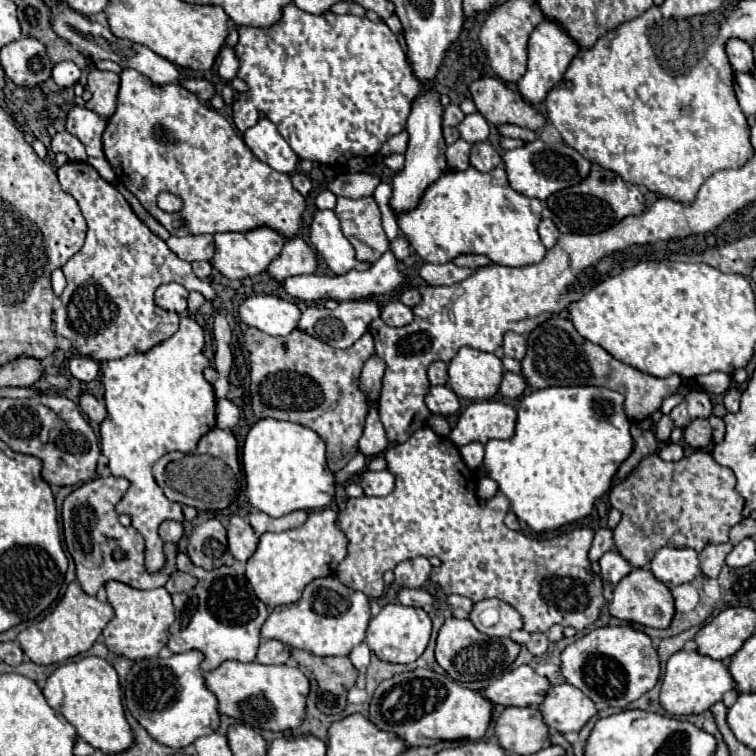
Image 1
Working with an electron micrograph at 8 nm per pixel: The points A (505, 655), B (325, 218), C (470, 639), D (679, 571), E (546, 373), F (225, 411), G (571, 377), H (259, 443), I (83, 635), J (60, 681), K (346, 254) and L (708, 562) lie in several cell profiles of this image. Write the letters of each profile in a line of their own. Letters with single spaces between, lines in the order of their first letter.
A C
B K
D
E G
F
H
I
J
L

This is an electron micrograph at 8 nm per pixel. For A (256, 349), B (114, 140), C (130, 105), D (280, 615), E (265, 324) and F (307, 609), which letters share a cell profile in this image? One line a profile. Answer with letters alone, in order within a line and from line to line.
A
B C
D F
E

